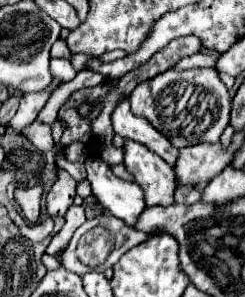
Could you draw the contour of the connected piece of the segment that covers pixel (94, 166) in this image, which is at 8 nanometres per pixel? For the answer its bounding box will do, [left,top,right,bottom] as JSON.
[86,156,146,226]

